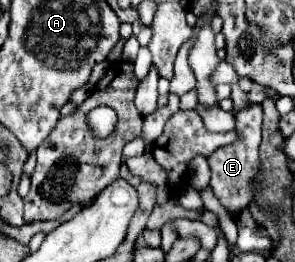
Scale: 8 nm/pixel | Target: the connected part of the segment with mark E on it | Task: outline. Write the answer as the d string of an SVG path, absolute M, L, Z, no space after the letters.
M254 104L248 110L238 112L236 116L236 130L240 134L240 138L228 146L218 148L210 158L210 170L212 170L212 180L210 180L210 188L214 192L214 196L220 200L220 204L230 210L232 214L236 214L238 210L246 208L254 196L252 188L250 188L250 180L256 178L258 168L260 168L260 160L258 160L258 146L260 146L260 126L262 126L262 106Z

